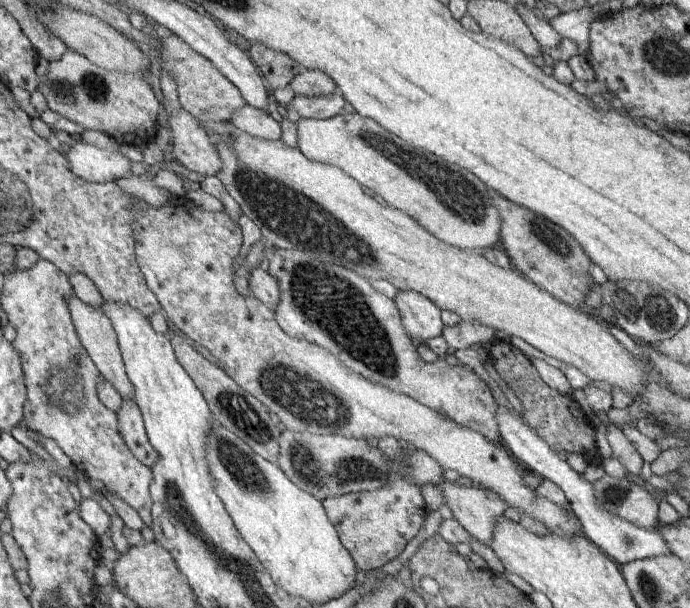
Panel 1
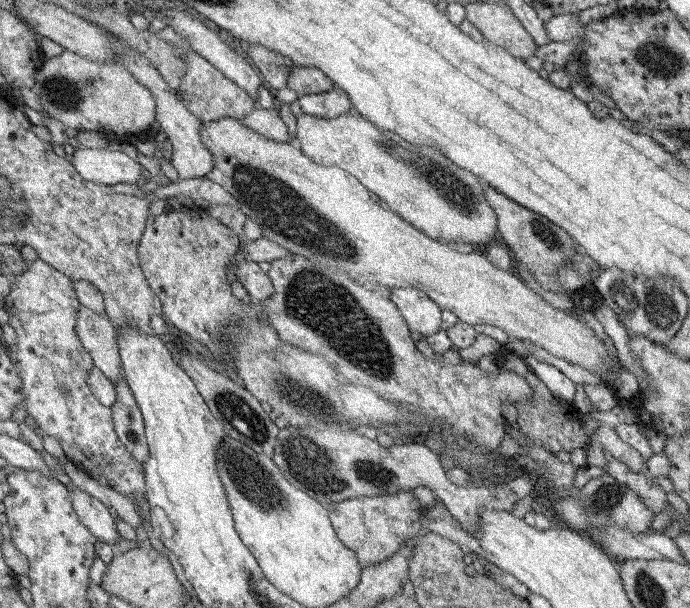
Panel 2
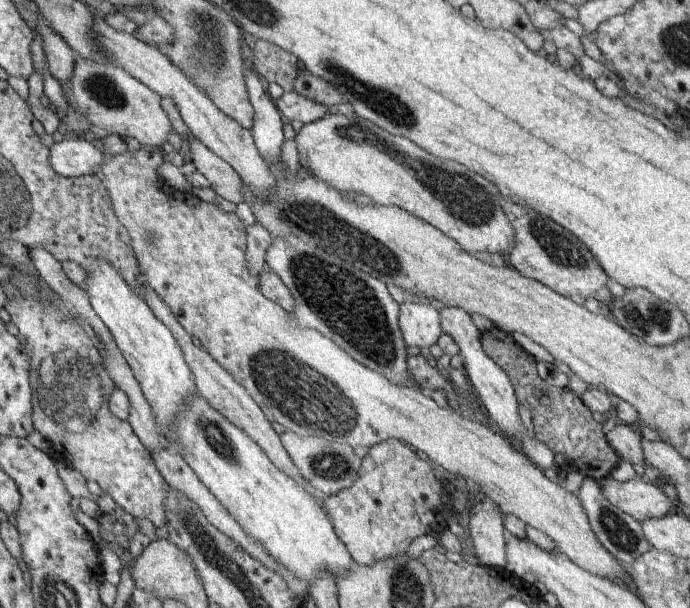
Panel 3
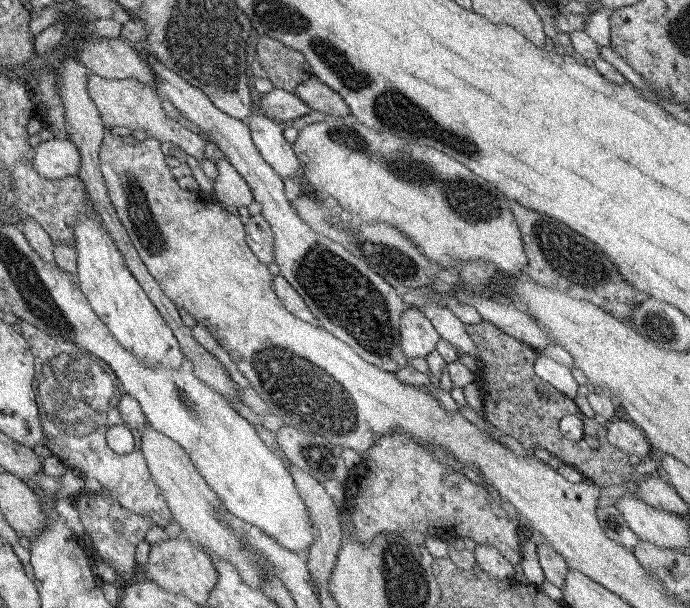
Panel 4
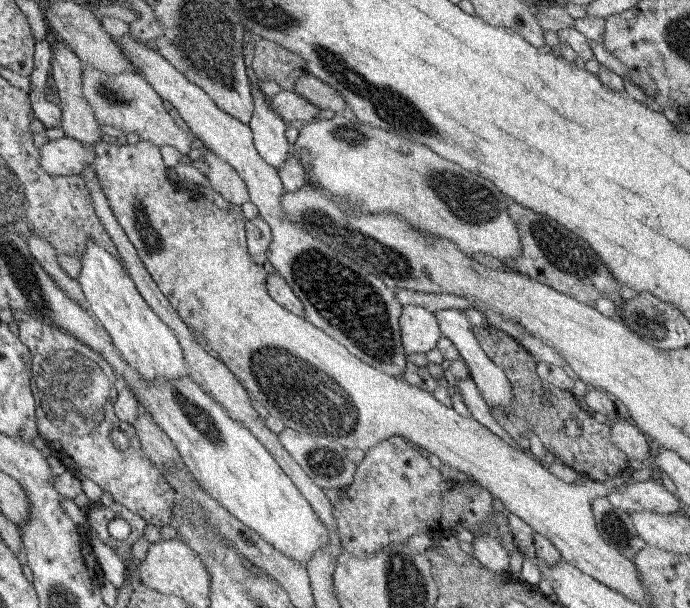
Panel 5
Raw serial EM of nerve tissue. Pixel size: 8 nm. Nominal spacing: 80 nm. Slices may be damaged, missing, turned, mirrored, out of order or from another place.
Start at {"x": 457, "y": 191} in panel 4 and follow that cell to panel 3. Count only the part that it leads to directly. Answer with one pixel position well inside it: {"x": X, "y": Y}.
{"x": 351, "y": 154}

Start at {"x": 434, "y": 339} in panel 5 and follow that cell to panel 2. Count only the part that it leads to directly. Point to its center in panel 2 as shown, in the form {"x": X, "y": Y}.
{"x": 423, "y": 316}

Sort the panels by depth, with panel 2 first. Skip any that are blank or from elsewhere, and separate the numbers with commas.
2, 1, 3, 5, 4

